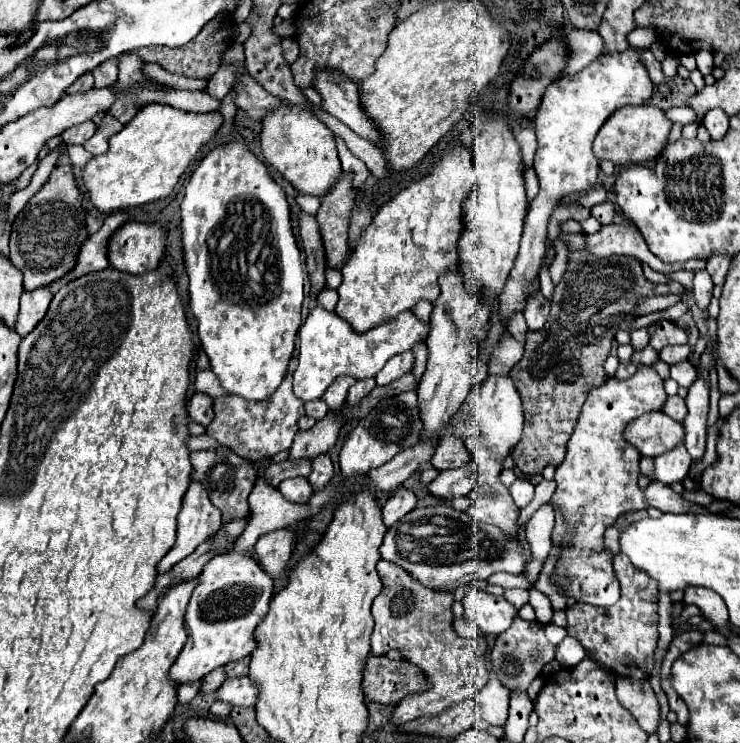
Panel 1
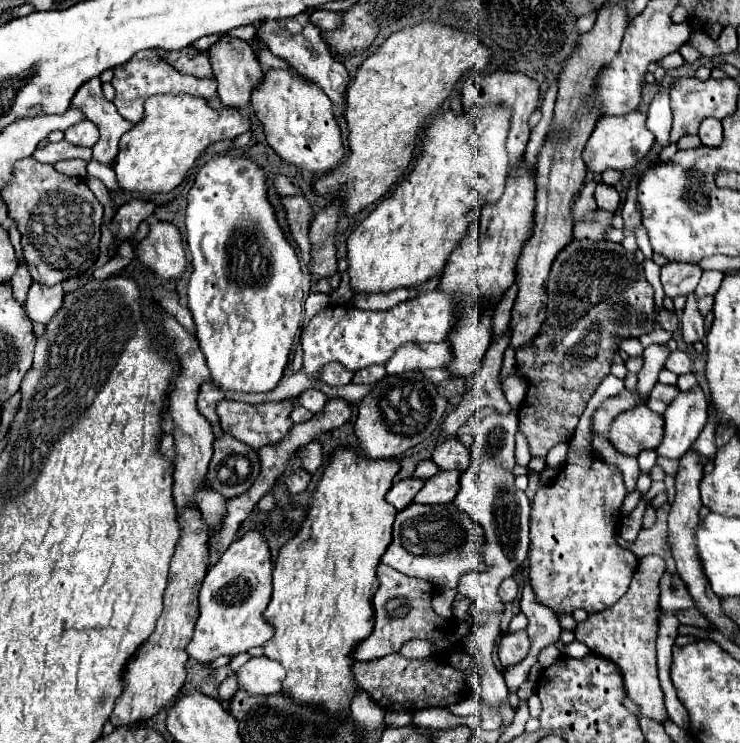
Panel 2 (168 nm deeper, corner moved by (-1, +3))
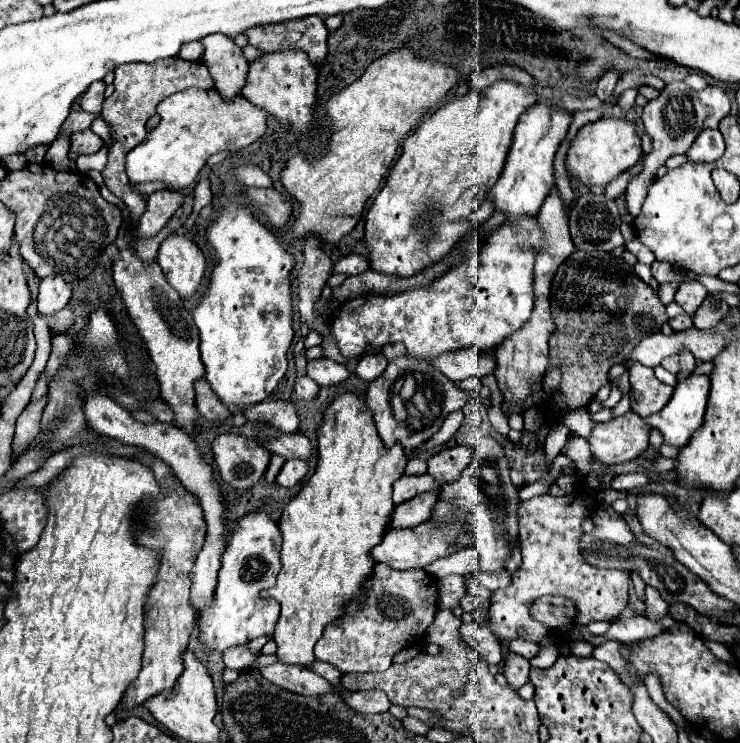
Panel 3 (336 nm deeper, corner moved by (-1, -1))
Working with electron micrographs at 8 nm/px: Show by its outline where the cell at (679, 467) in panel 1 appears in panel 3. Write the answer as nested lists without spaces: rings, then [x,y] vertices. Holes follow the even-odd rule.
[[[687,376],[685,380],[681,380],[675,386],[675,392],[671,396],[671,400],[667,402],[667,406],[655,414],[647,418],[647,424],[657,428],[663,434],[665,444],[675,446],[675,448],[683,448],[689,444],[691,436],[695,430],[701,428],[703,424],[703,414],[705,414],[705,404],[707,404],[707,396],[709,396],[709,376]]]

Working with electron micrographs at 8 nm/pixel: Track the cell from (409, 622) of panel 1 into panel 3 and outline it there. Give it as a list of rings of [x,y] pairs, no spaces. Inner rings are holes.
[[[377,564],[369,582],[369,598],[361,608],[349,608],[347,616],[327,626],[315,644],[315,656],[347,672],[383,672],[391,666],[393,656],[425,638],[425,630],[433,622],[437,610],[437,582],[425,570],[393,570]]]

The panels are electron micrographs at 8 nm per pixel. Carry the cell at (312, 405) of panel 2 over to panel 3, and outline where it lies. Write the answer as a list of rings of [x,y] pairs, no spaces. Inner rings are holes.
[[[303,376],[303,378],[299,378],[297,382],[295,382],[295,398],[297,400],[305,400],[305,402],[309,402],[309,400],[313,400],[315,396],[317,396],[317,392],[319,392],[319,386],[309,378],[309,376]]]

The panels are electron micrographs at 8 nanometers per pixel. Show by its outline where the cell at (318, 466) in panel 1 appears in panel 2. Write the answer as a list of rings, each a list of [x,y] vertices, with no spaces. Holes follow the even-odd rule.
[[[317,440],[309,442],[303,446],[303,450],[299,452],[299,460],[301,460],[301,466],[307,470],[307,472],[315,472],[321,464],[323,464],[323,454],[321,454],[321,444]]]

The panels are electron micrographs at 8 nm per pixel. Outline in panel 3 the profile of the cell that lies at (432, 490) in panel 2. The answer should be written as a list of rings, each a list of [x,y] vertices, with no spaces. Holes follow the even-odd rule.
[[[429,490],[423,492],[399,506],[395,506],[395,516],[391,520],[391,528],[405,528],[405,526],[413,526],[413,524],[421,524],[427,522],[431,518],[433,506],[439,500],[439,492]]]

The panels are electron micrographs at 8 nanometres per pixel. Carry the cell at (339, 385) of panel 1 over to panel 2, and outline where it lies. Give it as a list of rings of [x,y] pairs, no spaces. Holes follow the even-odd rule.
[[[331,362],[331,364],[325,364],[325,366],[321,368],[319,378],[321,378],[323,382],[327,382],[329,386],[343,386],[343,384],[349,384],[349,382],[351,382],[353,372],[347,370],[347,368],[343,368],[341,364]]]

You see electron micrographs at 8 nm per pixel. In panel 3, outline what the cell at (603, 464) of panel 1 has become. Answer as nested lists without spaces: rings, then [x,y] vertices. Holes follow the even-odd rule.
[[[587,484],[569,496],[535,496],[525,500],[519,508],[519,528],[523,532],[523,566],[513,574],[509,588],[493,592],[491,606],[491,630],[499,640],[525,638],[539,642],[549,630],[545,624],[531,616],[531,606],[541,596],[563,596],[577,608],[575,626],[587,626],[593,620],[615,620],[627,604],[629,572],[627,570],[605,570],[595,568],[581,556],[581,524],[591,518],[597,506],[597,490]]]

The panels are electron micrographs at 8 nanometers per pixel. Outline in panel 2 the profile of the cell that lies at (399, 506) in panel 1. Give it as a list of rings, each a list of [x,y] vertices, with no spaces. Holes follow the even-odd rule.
[[[405,478],[393,484],[393,488],[387,492],[387,502],[393,504],[397,510],[403,510],[411,504],[413,496],[421,490],[423,480],[419,478]]]

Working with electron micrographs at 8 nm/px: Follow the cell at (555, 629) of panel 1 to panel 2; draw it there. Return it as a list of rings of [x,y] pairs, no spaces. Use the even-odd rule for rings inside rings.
[[[553,644],[553,646],[543,648],[543,650],[541,650],[541,654],[539,654],[539,662],[541,662],[541,666],[543,666],[543,668],[551,666],[551,664],[553,664],[557,658],[559,658],[559,652],[557,652],[555,644]]]

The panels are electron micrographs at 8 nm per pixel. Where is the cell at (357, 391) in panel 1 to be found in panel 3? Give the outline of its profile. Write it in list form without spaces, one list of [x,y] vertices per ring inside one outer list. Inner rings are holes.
[[[369,354],[369,356],[363,356],[363,360],[357,362],[357,376],[365,382],[373,382],[375,378],[379,378],[387,368],[387,360],[383,360],[381,354]]]

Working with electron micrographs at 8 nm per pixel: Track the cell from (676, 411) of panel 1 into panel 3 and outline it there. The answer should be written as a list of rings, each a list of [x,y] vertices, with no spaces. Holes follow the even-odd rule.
[[[639,362],[631,364],[631,410],[641,418],[657,414],[671,398],[673,388],[659,382],[653,374],[653,368],[647,368]]]

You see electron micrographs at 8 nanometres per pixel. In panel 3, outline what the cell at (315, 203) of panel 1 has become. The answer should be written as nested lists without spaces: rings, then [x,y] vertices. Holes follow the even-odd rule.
[[[239,166],[233,170],[233,174],[245,186],[255,186],[255,188],[271,188],[273,186],[269,174],[257,166]]]

